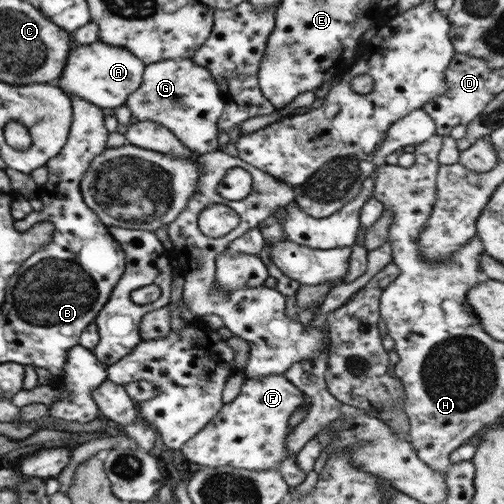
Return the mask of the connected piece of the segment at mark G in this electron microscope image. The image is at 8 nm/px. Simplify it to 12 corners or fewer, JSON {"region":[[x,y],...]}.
{"region":[[192,59],[145,65],[125,105],[196,155],[220,150],[226,102]]}

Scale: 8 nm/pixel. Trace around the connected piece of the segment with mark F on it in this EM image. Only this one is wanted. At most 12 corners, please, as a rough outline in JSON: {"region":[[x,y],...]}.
{"region":[[246,379],[179,450],[190,467],[276,469],[304,482],[287,449],[302,392]]}

